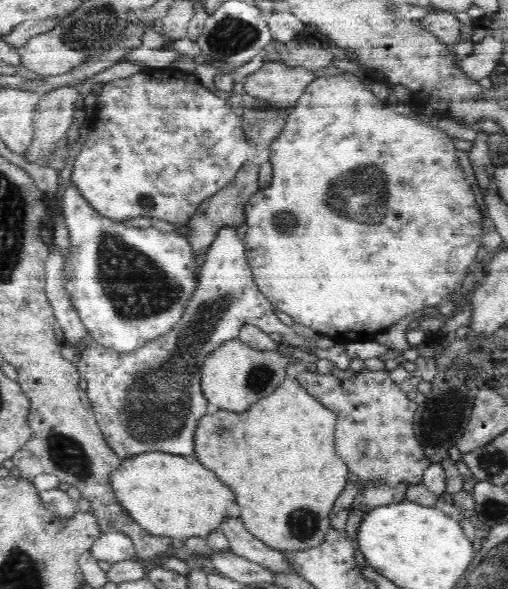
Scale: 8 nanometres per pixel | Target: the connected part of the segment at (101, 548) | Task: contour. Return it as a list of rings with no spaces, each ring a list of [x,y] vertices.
[[[106,532],[91,546],[92,556],[104,566],[135,559],[135,548],[131,538],[121,532]]]

